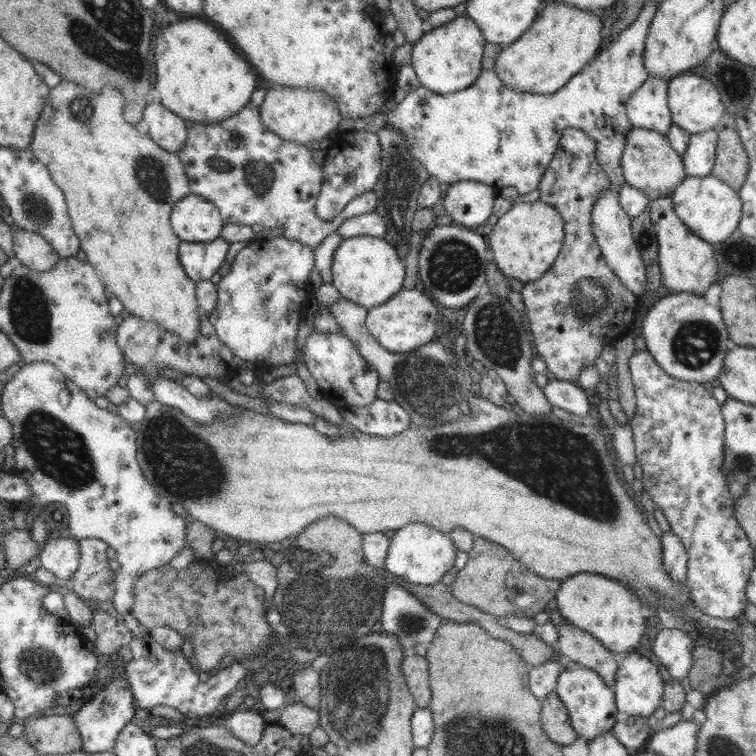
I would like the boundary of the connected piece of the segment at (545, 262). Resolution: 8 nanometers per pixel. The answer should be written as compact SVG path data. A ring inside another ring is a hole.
M514 202L494 227L486 234L490 258L508 278L517 278L523 283L538 280L556 260L564 246L564 221L551 204L540 202Z

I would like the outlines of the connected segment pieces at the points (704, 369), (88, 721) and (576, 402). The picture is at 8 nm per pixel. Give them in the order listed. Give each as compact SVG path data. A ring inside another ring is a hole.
M668 294L650 308L642 320L646 350L666 374L690 383L704 383L718 378L724 357L736 344L729 337L720 309L707 304L702 295Z
M119 670L114 676L114 681L110 682L94 697L87 695L76 705L72 722L80 733L82 751L90 753L112 751L120 732L130 723L131 718L134 718L134 695L123 670Z
M554 379L547 382L543 393L552 406L558 406L562 410L581 417L586 417L590 412L590 403L587 399L588 391L582 389L577 383Z

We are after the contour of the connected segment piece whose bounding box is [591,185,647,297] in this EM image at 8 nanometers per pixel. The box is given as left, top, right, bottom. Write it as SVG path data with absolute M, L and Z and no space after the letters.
M613 185L602 193L591 212L592 228L596 243L612 272L632 294L638 297L644 294L646 290L646 266L640 256L637 244L634 242L631 231L631 216L626 214L626 211L620 206L618 195L618 185Z

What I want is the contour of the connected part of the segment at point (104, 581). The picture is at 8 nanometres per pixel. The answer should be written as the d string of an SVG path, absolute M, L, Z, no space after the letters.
M93 538L77 539L79 565L71 578L73 592L86 602L111 602L114 597L116 572L109 567L108 545Z

